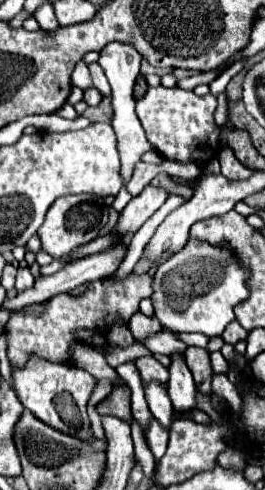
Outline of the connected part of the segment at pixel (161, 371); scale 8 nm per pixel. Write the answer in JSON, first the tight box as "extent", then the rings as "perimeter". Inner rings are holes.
{"extent":[136,355,168,386],"perimeter":[[[152,355],[136,359],[136,367],[138,367],[138,373],[140,373],[143,385],[150,383],[150,381],[159,381],[165,386],[167,385],[168,369],[164,365],[160,365]]]}

